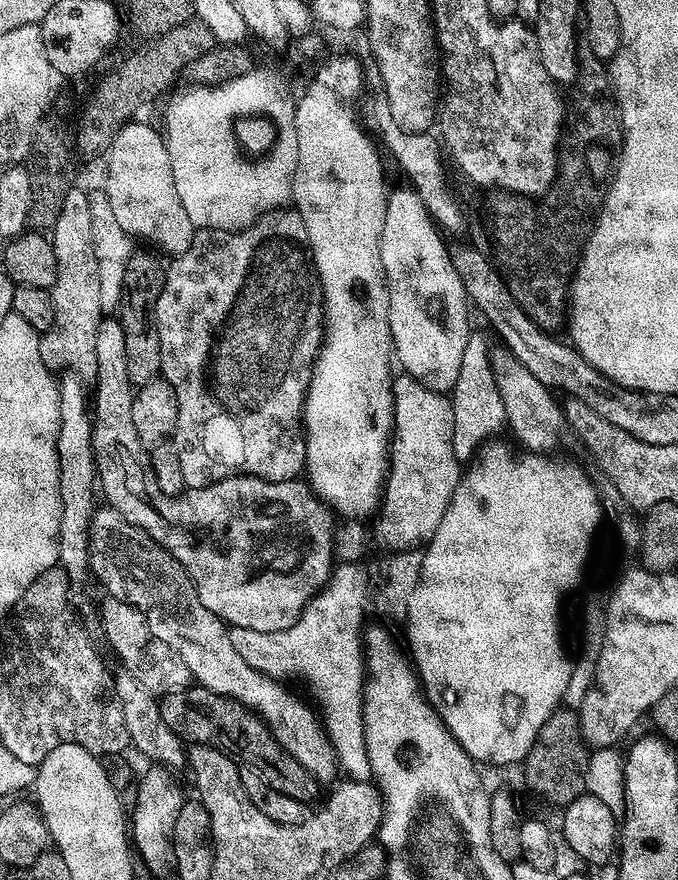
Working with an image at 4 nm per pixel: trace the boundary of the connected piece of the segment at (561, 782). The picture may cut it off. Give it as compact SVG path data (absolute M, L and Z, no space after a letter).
M561 706L554 714L550 714L550 718L546 718L546 722L542 722L542 730L538 730L538 738L534 738L534 746L530 746L528 757L522 762L524 780L534 795L541 796L548 804L557 804L557 809L563 810L570 802L587 793L586 774L589 755L590 745L582 734L579 711L575 707Z

